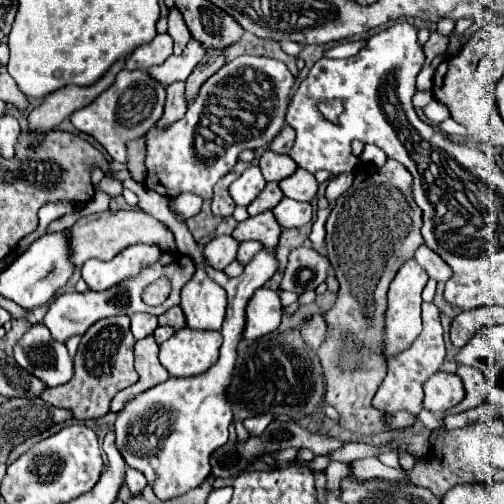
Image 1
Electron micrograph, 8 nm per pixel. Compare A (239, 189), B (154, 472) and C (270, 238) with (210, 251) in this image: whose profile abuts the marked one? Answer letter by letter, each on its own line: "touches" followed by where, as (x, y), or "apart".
A: apart
B: touches (212, 266)
C: touches (235, 238)

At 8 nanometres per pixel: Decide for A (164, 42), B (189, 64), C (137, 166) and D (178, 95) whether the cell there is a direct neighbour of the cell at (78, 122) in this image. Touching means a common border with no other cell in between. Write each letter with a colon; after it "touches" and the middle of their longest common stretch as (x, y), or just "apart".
A: touches (134, 70)
B: touches (154, 79)
C: touches (126, 146)
D: touches (163, 108)

